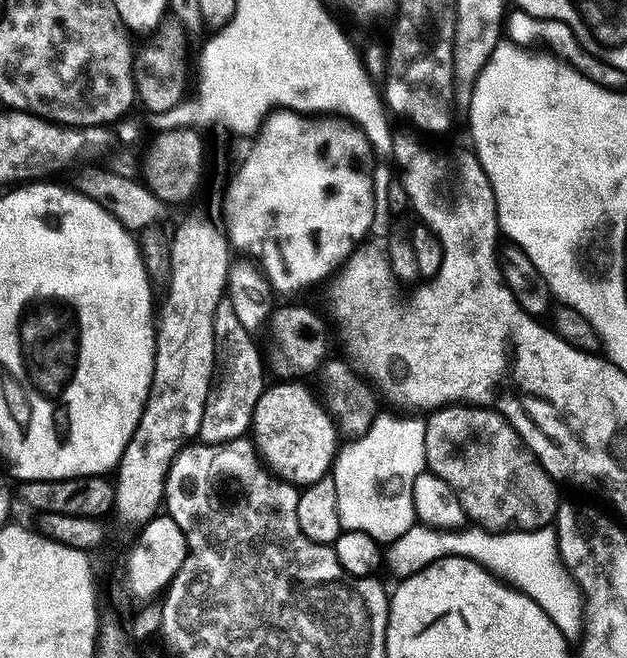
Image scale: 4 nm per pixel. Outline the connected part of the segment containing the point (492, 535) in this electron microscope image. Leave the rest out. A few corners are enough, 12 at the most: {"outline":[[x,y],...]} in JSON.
{"outline":[[417,522],[386,550],[400,578],[451,556],[538,602],[564,637],[584,597],[555,527],[491,532]]}

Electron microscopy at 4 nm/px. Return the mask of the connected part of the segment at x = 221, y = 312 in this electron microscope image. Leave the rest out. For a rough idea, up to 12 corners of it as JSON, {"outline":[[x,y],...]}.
{"outline":[[227,298],[214,310],[216,366],[199,439],[251,429],[264,393],[253,333]]}

